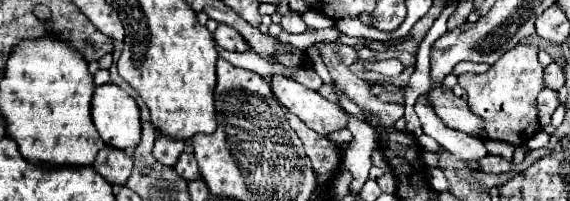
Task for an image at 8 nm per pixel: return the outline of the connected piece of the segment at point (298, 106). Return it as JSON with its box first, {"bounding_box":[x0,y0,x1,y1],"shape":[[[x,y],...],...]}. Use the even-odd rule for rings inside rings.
{"bounding_box":[272,75,348,137],"shape":[[[274,75],[272,91],[286,111],[292,111],[300,121],[304,121],[322,137],[328,137],[330,133],[348,125],[346,113],[336,103],[330,103],[318,91],[312,91],[292,79]]]}

